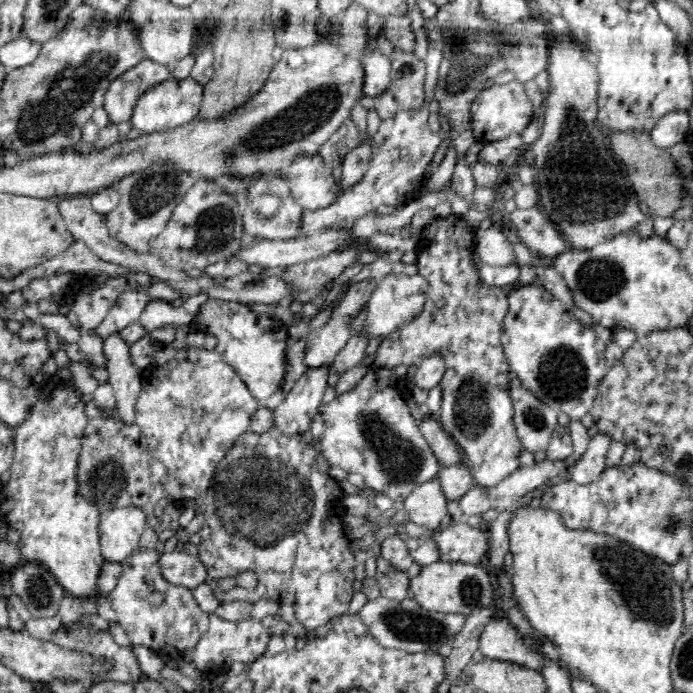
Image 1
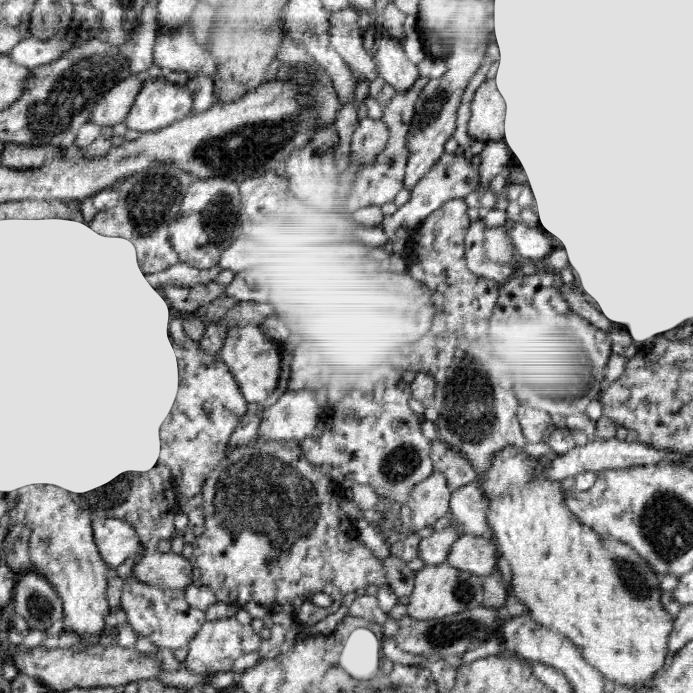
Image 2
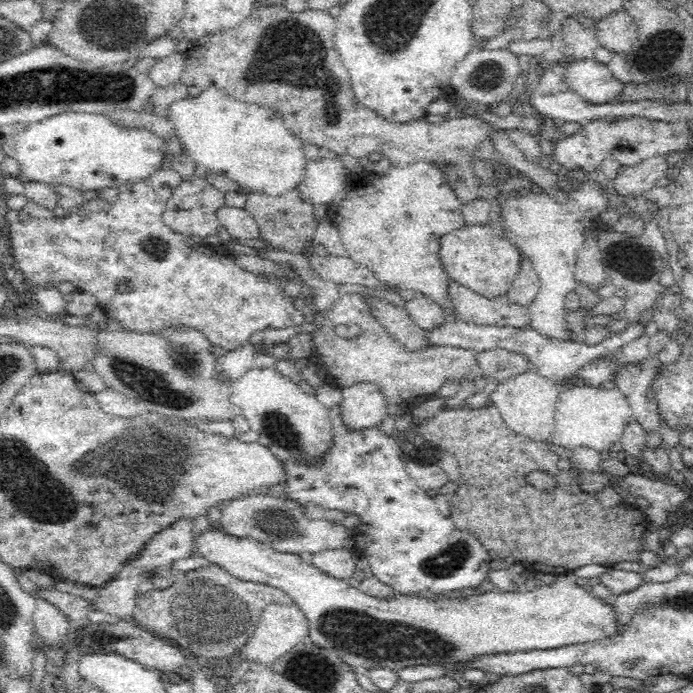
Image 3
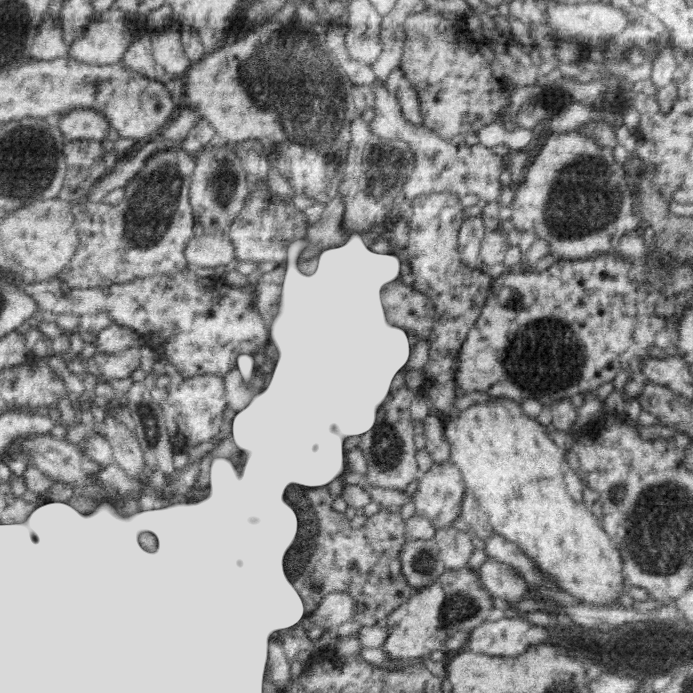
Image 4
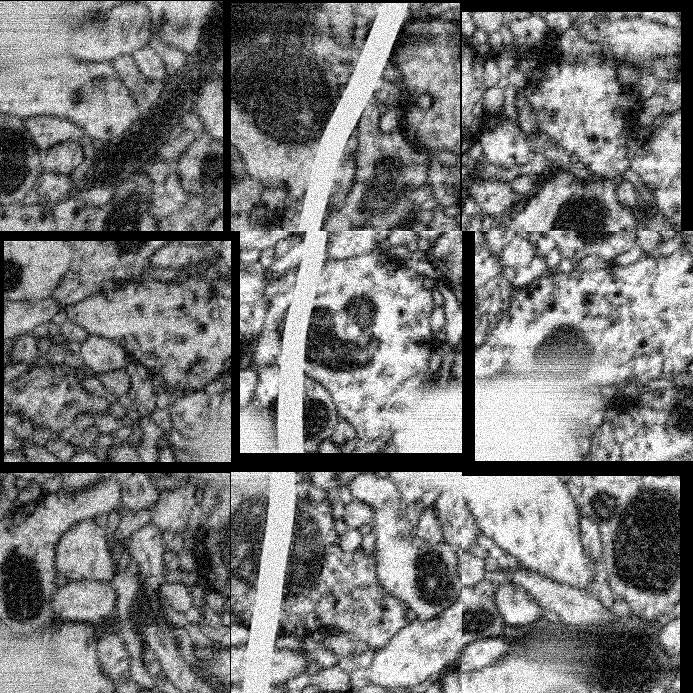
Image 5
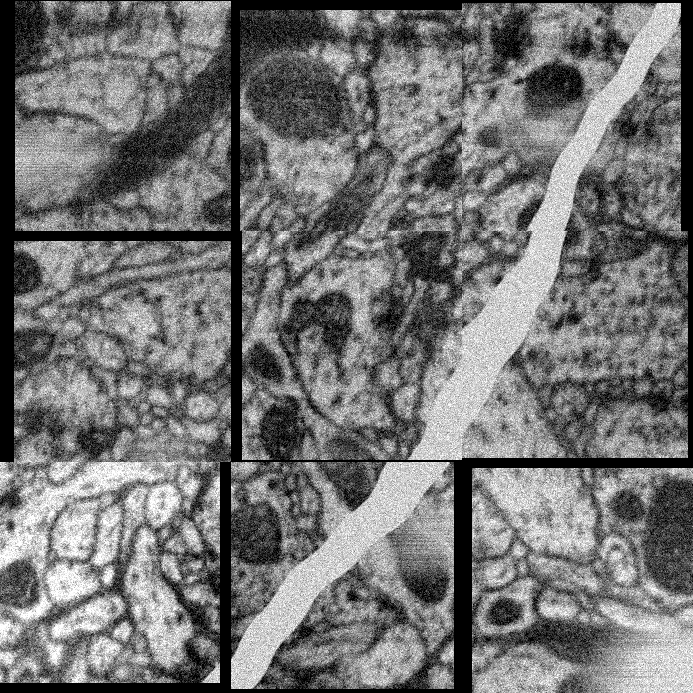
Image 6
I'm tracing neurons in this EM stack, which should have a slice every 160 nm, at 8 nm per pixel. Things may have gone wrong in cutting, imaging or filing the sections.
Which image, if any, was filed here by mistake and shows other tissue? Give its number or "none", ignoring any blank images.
3

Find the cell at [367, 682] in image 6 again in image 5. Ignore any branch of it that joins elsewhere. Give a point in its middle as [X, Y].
[469, 614]

